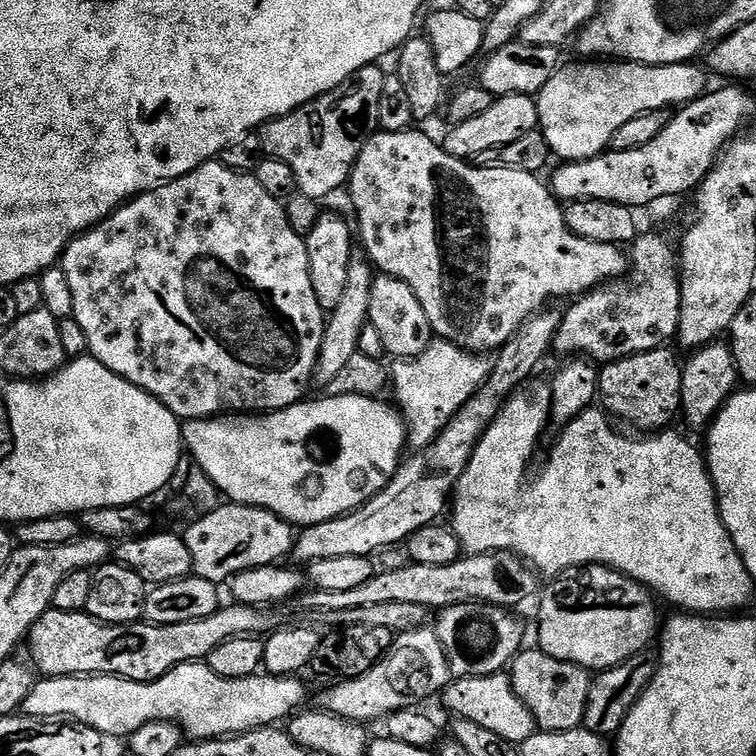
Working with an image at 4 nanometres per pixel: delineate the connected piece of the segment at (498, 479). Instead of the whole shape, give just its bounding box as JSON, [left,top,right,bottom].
[451,385,754,614]

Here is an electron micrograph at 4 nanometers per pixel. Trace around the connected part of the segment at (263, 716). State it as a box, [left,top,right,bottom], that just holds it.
[22,662,304,741]

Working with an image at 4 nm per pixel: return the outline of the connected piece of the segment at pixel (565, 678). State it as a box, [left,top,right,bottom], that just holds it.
[510,646,592,732]

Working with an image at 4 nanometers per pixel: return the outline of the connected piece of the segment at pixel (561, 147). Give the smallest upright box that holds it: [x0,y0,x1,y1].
[535,62,709,162]

